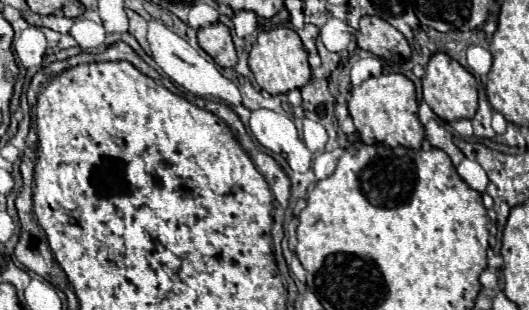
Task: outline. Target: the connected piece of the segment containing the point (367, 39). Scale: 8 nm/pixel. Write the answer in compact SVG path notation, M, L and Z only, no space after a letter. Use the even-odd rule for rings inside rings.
M362 16L360 28L356 32L356 42L362 50L372 52L388 62L404 62L410 58L412 50L402 32L390 26L380 16Z

